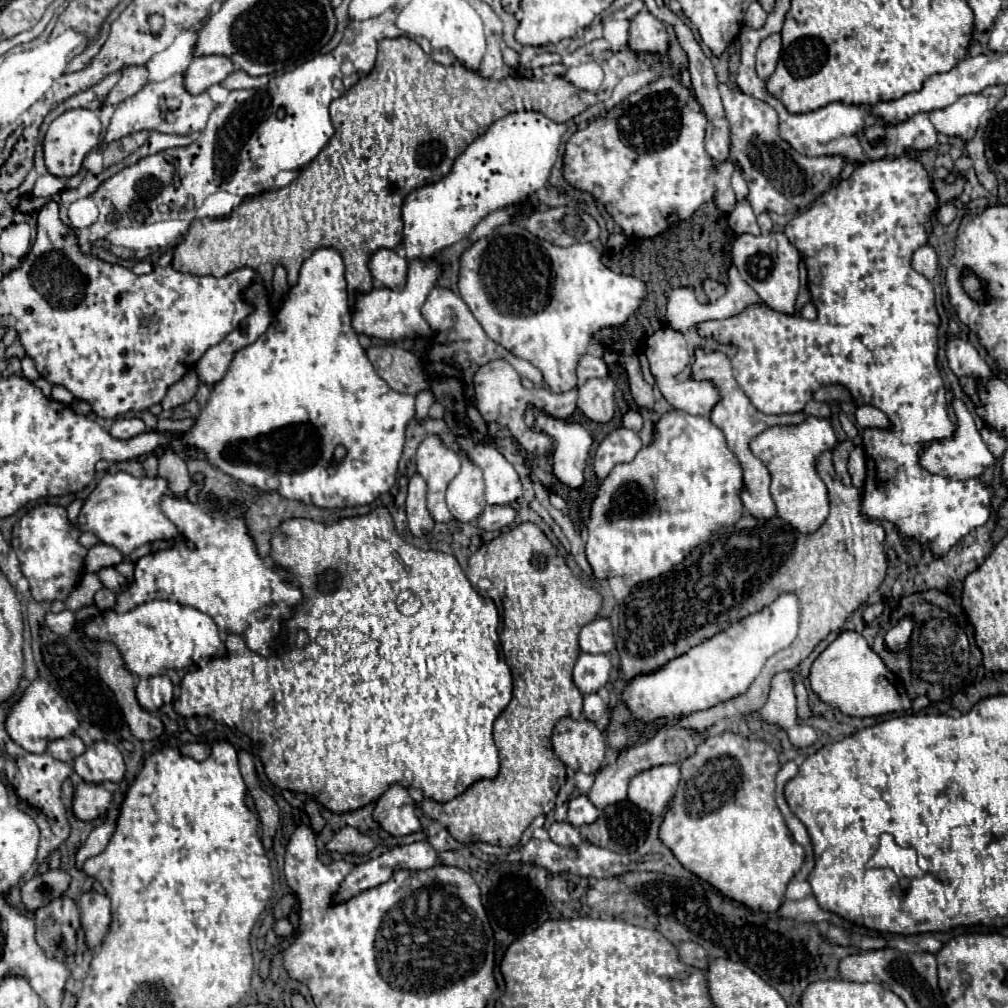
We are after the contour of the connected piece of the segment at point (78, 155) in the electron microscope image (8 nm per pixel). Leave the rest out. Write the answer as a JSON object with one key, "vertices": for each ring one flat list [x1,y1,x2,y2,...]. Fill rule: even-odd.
{"vertices":[[75,108,61,114,57,120,53,120,43,140,47,170,53,176,75,176,81,170,83,158,99,144,99,134,101,134,101,122,95,112,85,108]]}

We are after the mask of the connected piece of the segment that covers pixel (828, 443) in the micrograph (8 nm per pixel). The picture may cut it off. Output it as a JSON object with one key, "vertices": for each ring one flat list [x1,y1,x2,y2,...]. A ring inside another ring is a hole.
{"vertices":[[815,416,793,428,769,428,751,442,753,454,771,472,771,496,777,504,777,514,803,534,815,532,829,514,827,488,815,470,815,460,823,450,833,450,835,444,837,438,829,420]]}

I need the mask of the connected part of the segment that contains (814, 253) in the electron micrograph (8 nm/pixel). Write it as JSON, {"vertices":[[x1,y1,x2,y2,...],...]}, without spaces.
{"vertices":[[901,156,895,160,877,160,877,162,869,162,869,164,859,164,855,168,855,172,851,174,849,180,843,180,841,184,833,186,829,192,821,194,803,214,797,214,787,226,785,226,785,236,789,236,789,240,793,240,793,244,797,244,797,250,801,252,807,272,809,272,809,290,811,290,811,298,813,304,817,306,819,316,815,320,805,320,801,316,789,316,789,314,779,314,775,310,771,310,769,306,749,306,745,312,741,312,739,316,727,318,727,320,707,320,697,324,697,330,701,336,713,336,723,344,735,344,739,354,735,354,733,358,733,374,737,378,739,374,739,386,741,390,749,396,749,400,753,402,755,408,759,408,765,414,791,414,791,412,801,412,803,406,811,400,811,394,823,386,823,384,843,384,849,388,851,396,855,398,855,402,861,404,871,404,875,408,879,408,881,412,887,414,891,428,865,428,863,430,863,450,865,450,865,464,867,464,867,474,865,474,865,486,863,486,863,500,861,500,861,512,871,518,871,520,887,520,891,522,899,536,903,540,915,540,921,546,927,544,931,554,941,558,945,556,963,536,967,536,971,530,975,530,977,526,983,526,989,516,991,516,991,506,995,500,995,492,993,488,981,478,969,478,969,480,951,480,939,474,929,474,921,462,919,456,921,452,935,440,945,440,945,438,953,438,955,434,955,424,949,420,947,414,947,400,945,400,945,386,941,380,941,374,937,370,937,326,939,326,939,316,935,310,935,294,933,294,933,286,931,282,915,272,911,268,911,256,913,252,923,246,927,242,929,236,929,216,931,212,937,210,937,196,931,188,931,182,927,178,925,168,921,166,921,162,909,158,909,156]]}

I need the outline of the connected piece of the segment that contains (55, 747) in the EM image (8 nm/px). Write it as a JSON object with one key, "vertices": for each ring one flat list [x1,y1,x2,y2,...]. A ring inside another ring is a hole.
{"vertices":[[65,736,65,738,53,740,53,742,47,746,47,752,49,752,55,760,73,762,81,752,85,752,85,744,83,744,83,740,77,738,77,736]]}

